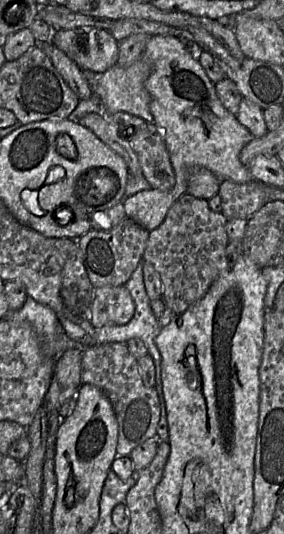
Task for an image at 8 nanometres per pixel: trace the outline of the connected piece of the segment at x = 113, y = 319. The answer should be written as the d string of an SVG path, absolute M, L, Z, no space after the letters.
M103 286L94 289L88 320L94 329L107 325L125 325L134 315L135 304L124 286Z

